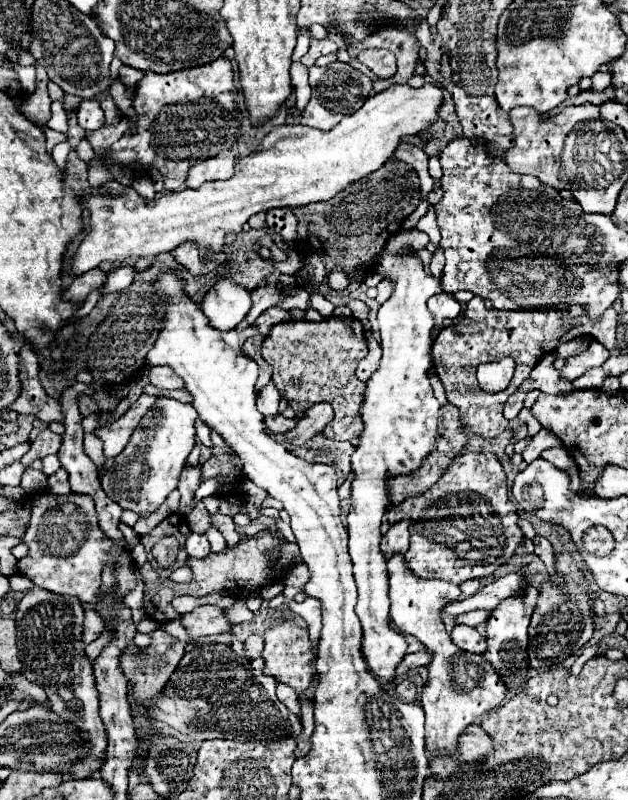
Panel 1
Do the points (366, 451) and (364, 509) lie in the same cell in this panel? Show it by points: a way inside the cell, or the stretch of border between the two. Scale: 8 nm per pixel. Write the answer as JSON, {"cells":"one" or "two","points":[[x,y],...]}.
{"cells":"one","points":[[371,476]]}

